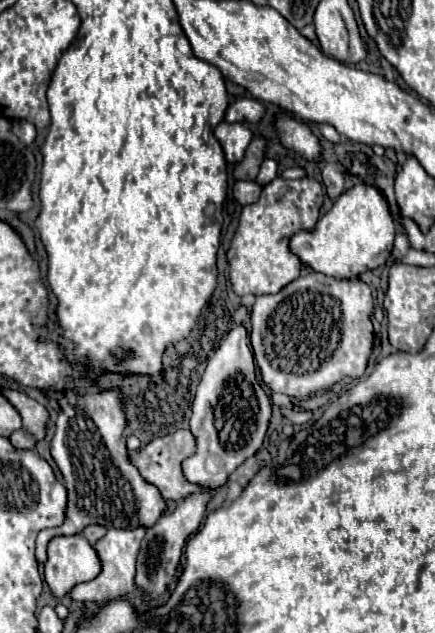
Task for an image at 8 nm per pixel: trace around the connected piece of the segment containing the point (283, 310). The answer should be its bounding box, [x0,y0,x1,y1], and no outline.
[250,272,374,398]

